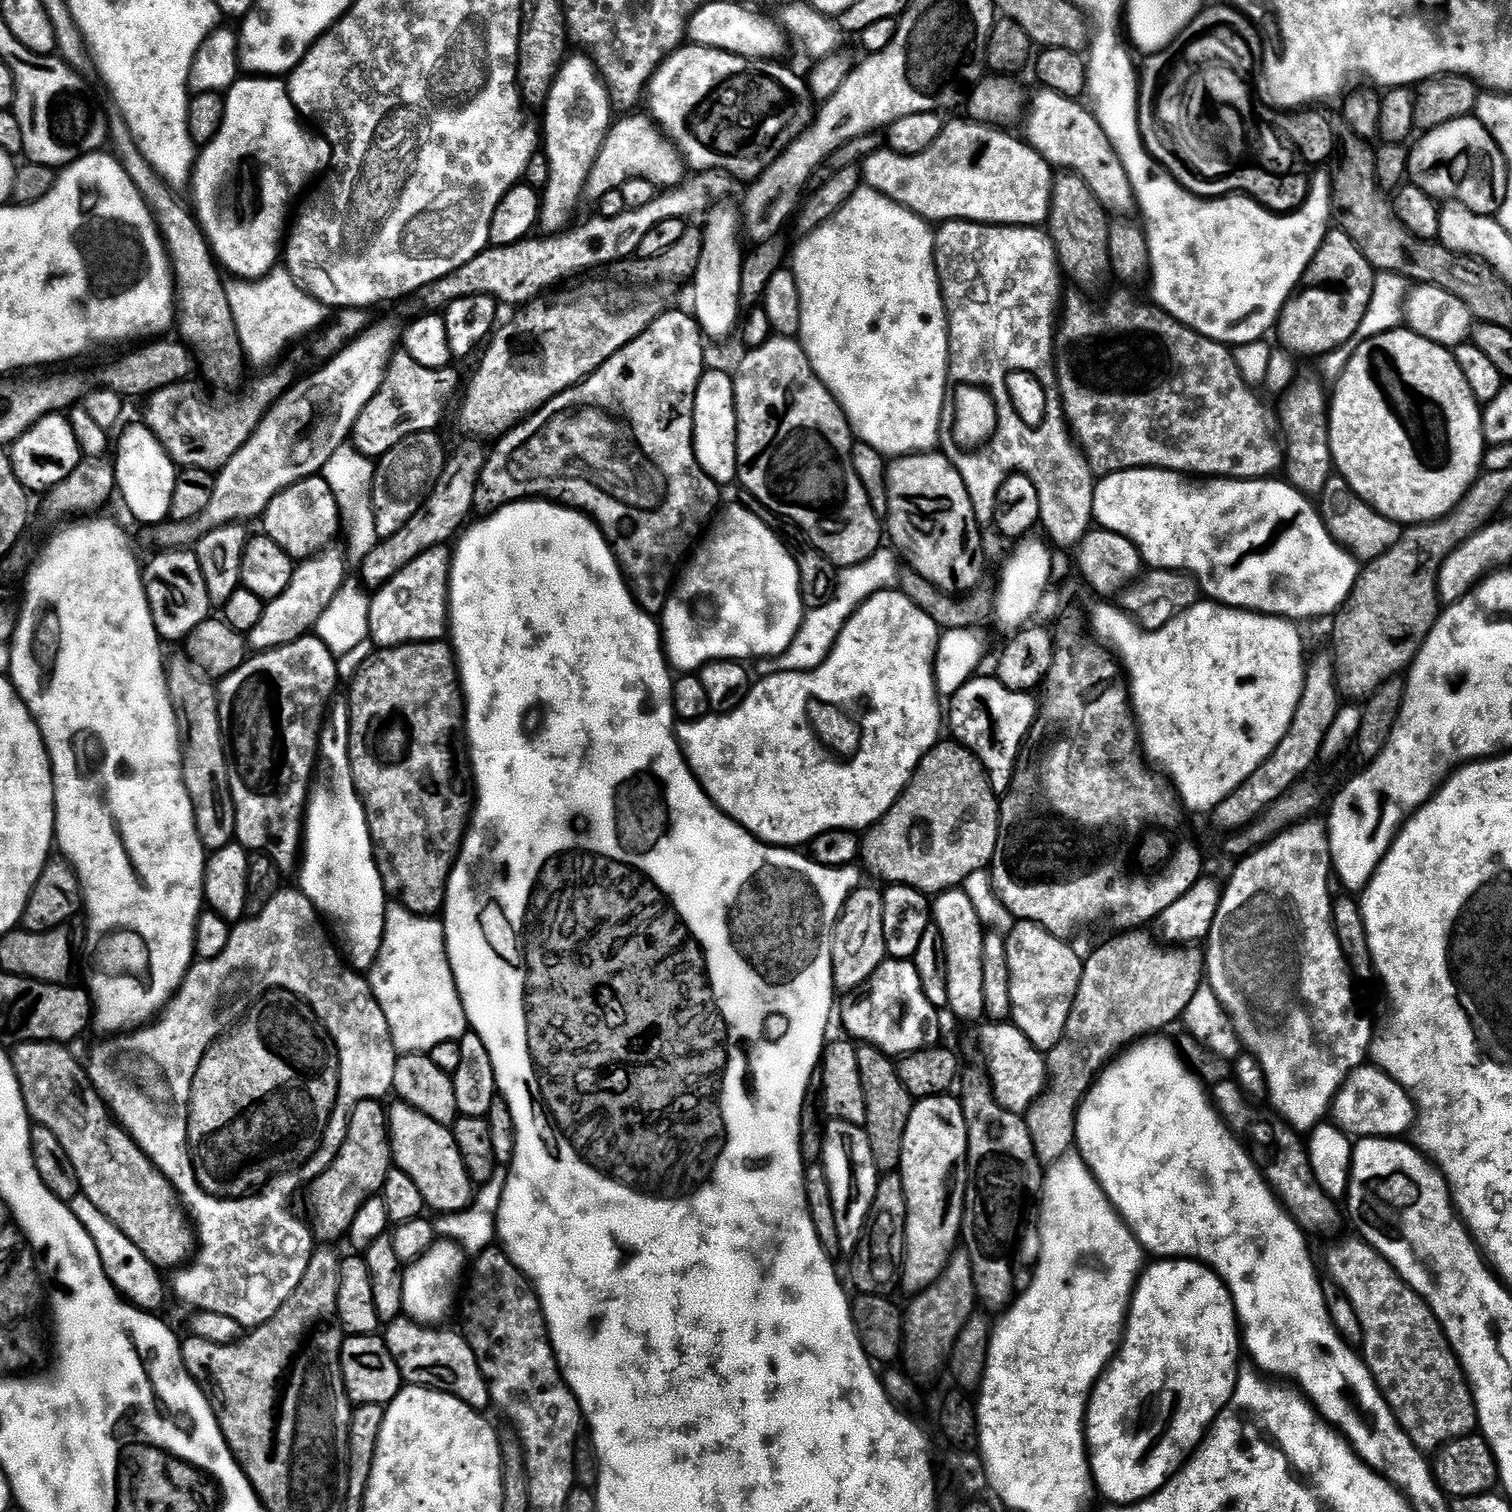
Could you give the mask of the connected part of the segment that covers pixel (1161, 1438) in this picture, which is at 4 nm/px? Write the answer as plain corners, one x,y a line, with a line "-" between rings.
1160,1258
1152,1263
1145,1267
1140,1279
1136,1281
1136,1291
1132,1294
1132,1305
1128,1307
1128,1323
1124,1325
1122,1343
1116,1355
1112,1357
1111,1364
1104,1369
1104,1373
1092,1387
1086,1413
1086,1447
1095,1487
1106,1499
1113,1500
1114,1503
1121,1504
1121,1506
1137,1504
1140,1500
1145,1500
1147,1496
1152,1496
1180,1471
1184,1461
1204,1441
1208,1429
1212,1427
1212,1421
1219,1416
1220,1411
1226,1405
1232,1403
1236,1378
1242,1371
1242,1365
1240,1365
1242,1329
1236,1319
1236,1307
1232,1296
1228,1293
1224,1281
1199,1260

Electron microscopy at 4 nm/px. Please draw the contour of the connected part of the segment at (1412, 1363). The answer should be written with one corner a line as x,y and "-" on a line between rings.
1359,1238
1348,1240
1328,1252
1328,1272
1336,1279
1343,1297
1352,1304
1364,1334
1362,1355
1372,1377
1380,1388
1380,1395
1390,1406
1393,1418
1400,1428
1414,1442
1419,1452
1435,1453
1452,1440
1471,1436
1477,1431
1476,1402
1472,1399
1471,1387
1461,1369
1456,1353
1448,1347
1444,1332
1436,1320
1436,1315
1424,1303
1419,1294
1396,1275
1395,1268
1375,1252
1369,1244

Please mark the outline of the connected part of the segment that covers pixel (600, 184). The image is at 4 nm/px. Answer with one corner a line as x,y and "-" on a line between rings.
628,114
625,120
617,119
608,130
608,134
601,146
601,150
596,160
589,170
587,180
586,196
592,202
597,202
603,198
607,191
619,189
628,180
645,180
656,185
657,189
669,190
676,188
677,185
684,183
686,179
686,161
680,155
679,148
666,135
665,129
651,115
632,116
636,114

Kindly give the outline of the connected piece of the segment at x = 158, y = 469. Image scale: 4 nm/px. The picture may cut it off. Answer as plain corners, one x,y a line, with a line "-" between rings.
145,423
134,424
128,427
118,440
118,450
116,460
114,459
116,470
116,487
119,499
124,499
124,504
128,507
128,512
140,524
154,524
160,526
170,517
170,502
174,502
174,486
178,475
178,466
169,457
161,443

